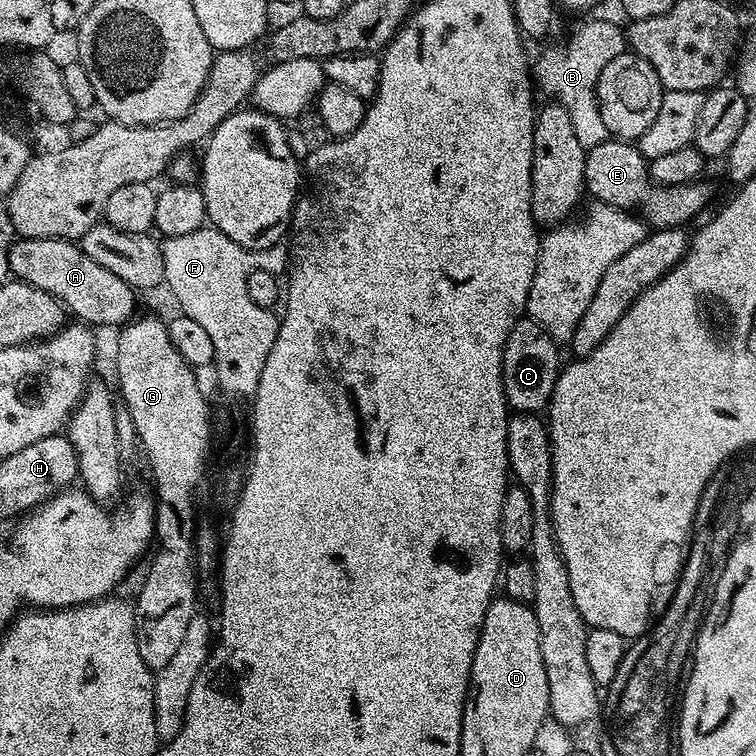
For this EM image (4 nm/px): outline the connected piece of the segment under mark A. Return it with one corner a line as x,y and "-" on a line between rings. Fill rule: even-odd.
23,237
20,239
17,239
12,247
9,248
8,252
8,266
9,271
17,278
23,280
25,283
32,284
36,288
44,289
48,293
50,293
52,296
55,296
57,300
59,300
64,306
72,313
72,311
77,315
75,316
79,321
82,321
83,323
86,323
90,326
100,326
100,325
110,325
114,327
121,327
127,323
129,323
136,314
137,309
136,308
136,296
137,293
135,292
135,289
132,289
130,285
126,282
122,281
122,278
118,277
116,274
113,274
110,272
110,270
106,269
106,267
101,266
98,264
98,262
94,262
92,258
86,252
83,248
80,247
79,243
76,243
75,241
70,240
64,240
64,239
30,239
28,237

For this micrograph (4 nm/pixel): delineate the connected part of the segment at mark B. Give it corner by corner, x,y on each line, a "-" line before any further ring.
590,20
571,36
564,49
558,46
550,48
533,63
532,77
537,89
563,105
573,123
578,142
586,150
609,139
597,104
597,82
606,62
620,56
627,48
627,35
622,26
620,28
608,20

